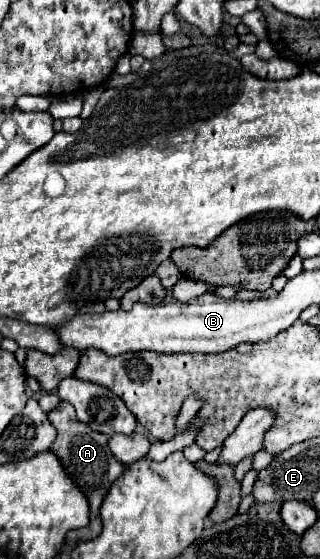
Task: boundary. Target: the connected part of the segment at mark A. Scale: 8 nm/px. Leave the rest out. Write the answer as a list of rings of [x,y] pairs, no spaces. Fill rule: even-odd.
[[[60,402],[50,414],[48,414],[52,426],[58,430],[58,438],[54,440],[52,444],[52,454],[58,456],[62,468],[66,470],[66,474],[72,478],[74,484],[78,484],[80,480],[80,492],[86,496],[88,504],[90,504],[90,514],[92,516],[98,516],[100,512],[100,506],[110,490],[110,486],[114,484],[116,478],[120,478],[126,470],[126,466],[122,462],[118,462],[110,448],[108,448],[108,438],[96,430],[92,430],[88,424],[80,422],[76,418],[76,412],[70,404],[66,402]]]

